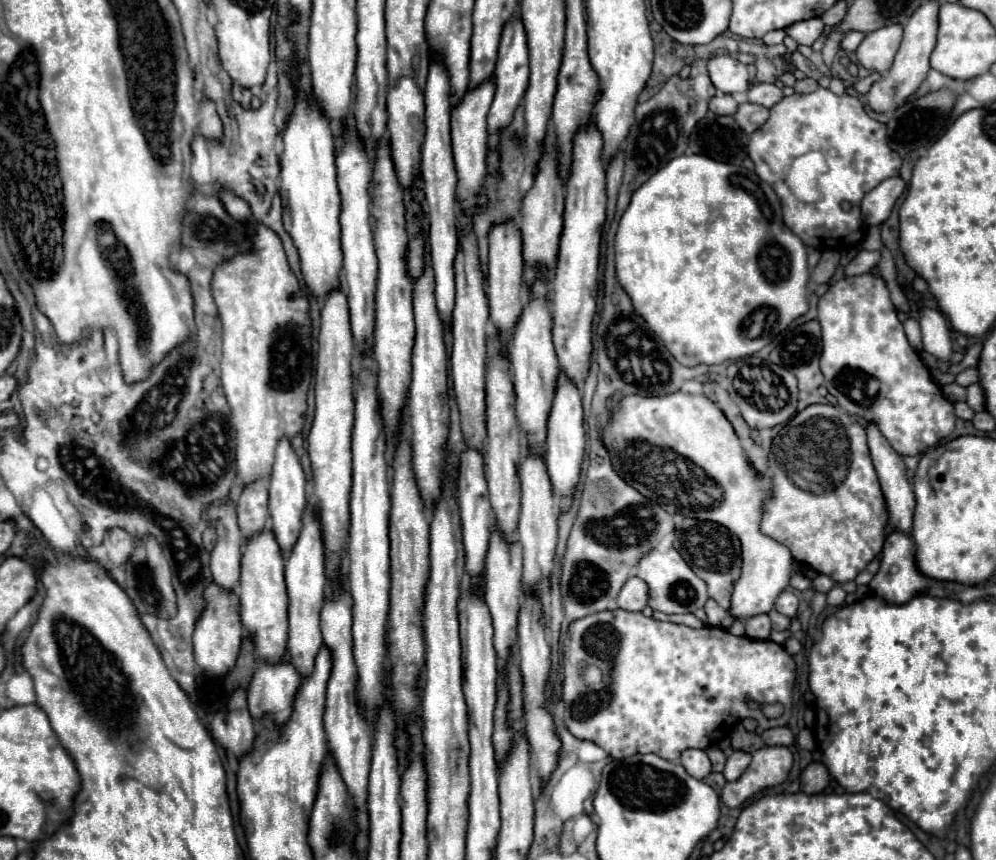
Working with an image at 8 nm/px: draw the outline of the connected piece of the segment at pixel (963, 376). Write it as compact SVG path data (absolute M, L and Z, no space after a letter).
M975 367L965 369L965 371L961 371L961 373L957 375L957 383L963 385L963 387L973 385L973 383L977 383L977 381L979 381L979 379L977 379L977 369L975 369Z

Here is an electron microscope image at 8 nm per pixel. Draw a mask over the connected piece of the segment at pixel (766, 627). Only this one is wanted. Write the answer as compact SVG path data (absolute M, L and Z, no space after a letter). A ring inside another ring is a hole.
M753 615L753 619L745 619L747 625L747 637L751 639L769 639L771 633L771 621L769 615Z

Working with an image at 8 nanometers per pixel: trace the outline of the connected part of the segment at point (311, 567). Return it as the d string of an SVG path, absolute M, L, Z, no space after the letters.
M307 511L303 517L303 531L299 535L299 541L291 553L291 557L285 561L285 585L289 595L289 659L293 659L293 667L297 667L297 673L307 679L313 673L313 663L317 657L317 651L323 645L321 629L319 629L319 613L325 599L325 551L323 551L323 539L317 517Z

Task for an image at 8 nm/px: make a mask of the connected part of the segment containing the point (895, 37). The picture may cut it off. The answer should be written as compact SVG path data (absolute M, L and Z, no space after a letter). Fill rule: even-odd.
M889 25L867 33L863 43L857 47L857 61L869 71L887 71L895 59L903 37L901 25Z

